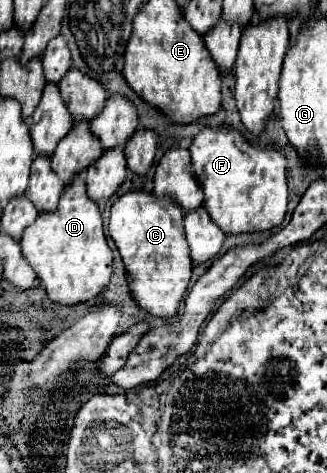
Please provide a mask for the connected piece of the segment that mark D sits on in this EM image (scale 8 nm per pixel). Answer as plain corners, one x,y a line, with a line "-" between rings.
76,175
60,195
60,205
52,215
38,215
32,227
24,229
22,251
34,267
48,297
58,305
76,305
96,297
112,275
112,249
102,231
102,211
88,199
82,175

